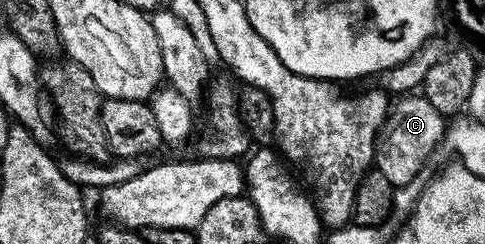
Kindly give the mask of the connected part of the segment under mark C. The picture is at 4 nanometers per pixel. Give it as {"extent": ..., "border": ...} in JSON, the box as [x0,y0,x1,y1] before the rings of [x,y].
{"extent":[373,94,447,187],"border":[[[409,94],[398,100],[397,105],[394,103],[390,107],[382,134],[376,143],[373,162],[376,171],[384,174],[391,185],[403,187],[423,172],[427,158],[442,138],[444,141],[447,122],[421,94]]]}

